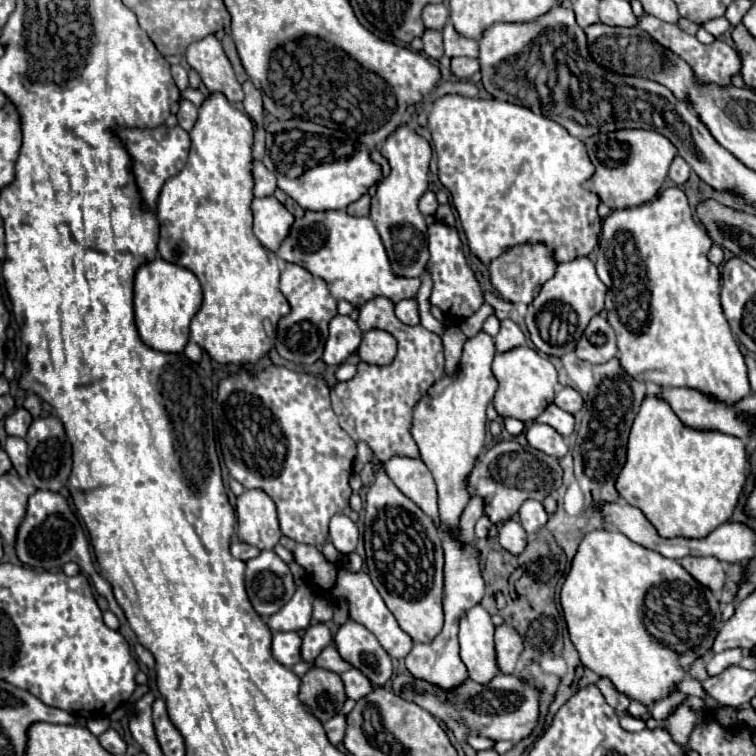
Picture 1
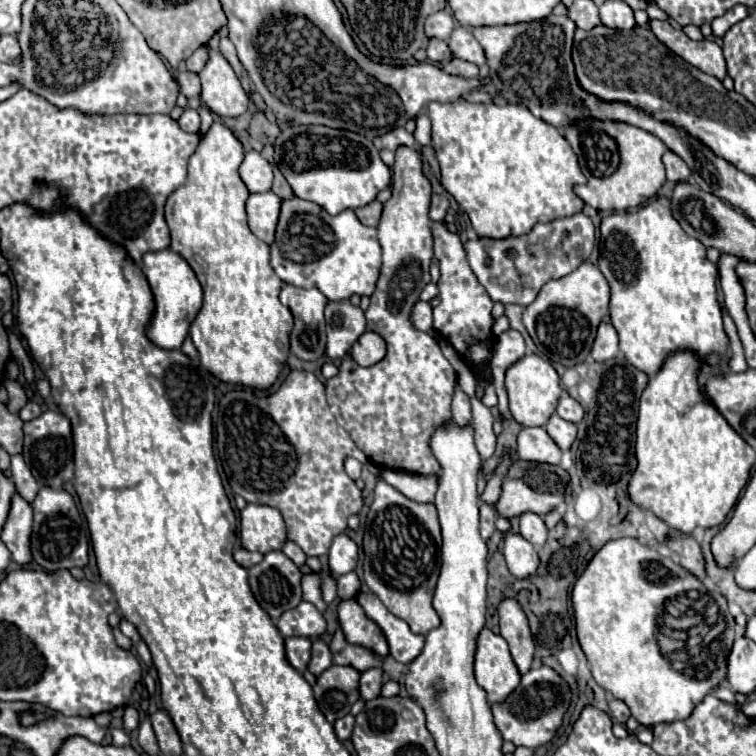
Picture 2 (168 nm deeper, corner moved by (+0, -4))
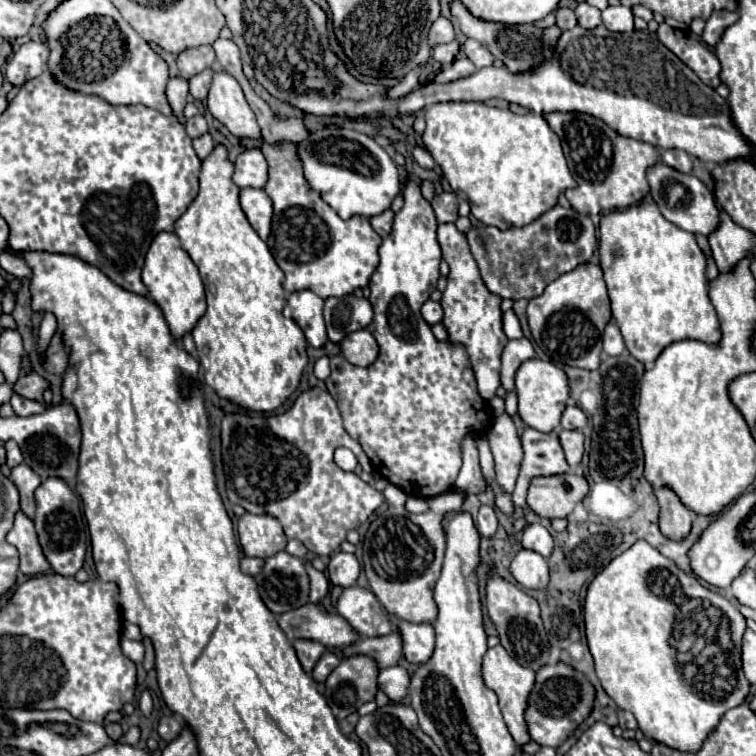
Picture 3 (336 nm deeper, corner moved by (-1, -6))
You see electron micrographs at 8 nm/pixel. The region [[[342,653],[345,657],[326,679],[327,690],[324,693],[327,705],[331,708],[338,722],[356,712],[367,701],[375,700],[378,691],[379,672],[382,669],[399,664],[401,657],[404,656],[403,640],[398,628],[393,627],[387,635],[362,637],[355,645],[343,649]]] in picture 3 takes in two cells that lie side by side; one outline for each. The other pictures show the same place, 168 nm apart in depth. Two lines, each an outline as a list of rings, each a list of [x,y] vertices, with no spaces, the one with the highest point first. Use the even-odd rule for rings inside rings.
[[[393,627],[387,635],[362,637],[355,645],[347,646],[342,653],[345,656],[363,654],[374,660],[380,670],[399,664],[403,653],[403,640],[398,628]]]
[[[345,656],[326,679],[327,705],[340,722],[367,701],[374,701],[378,691],[380,667],[369,656]]]

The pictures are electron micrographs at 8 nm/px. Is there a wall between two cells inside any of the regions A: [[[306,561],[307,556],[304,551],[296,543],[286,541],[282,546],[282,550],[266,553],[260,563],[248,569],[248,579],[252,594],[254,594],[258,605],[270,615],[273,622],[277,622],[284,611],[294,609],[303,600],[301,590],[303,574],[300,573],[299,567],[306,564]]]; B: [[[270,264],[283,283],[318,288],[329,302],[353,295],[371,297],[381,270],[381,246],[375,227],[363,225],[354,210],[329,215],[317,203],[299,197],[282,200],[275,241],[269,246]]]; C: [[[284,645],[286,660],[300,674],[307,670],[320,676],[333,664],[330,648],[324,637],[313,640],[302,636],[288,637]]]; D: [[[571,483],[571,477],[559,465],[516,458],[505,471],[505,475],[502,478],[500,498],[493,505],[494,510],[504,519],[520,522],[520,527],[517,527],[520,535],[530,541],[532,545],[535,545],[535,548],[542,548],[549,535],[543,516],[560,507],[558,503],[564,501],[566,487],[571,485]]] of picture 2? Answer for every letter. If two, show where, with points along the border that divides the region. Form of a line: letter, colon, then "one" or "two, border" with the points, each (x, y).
A: two, border (281, 550), (289, 559), (298, 568)
B: one
C: two, border (312, 640), (310, 656), (306, 665), (307, 669)
D: two, border (542, 516), (527, 510), (517, 519)

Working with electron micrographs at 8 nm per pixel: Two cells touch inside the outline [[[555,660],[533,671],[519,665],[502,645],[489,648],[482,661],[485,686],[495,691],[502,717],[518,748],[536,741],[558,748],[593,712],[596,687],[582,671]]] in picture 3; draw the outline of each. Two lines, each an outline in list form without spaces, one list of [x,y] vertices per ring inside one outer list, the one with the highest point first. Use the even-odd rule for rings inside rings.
[[[502,645],[489,648],[485,652],[482,661],[482,676],[485,686],[495,691],[498,698],[498,704],[501,709],[502,717],[507,724],[509,733],[516,741],[518,748],[530,743],[531,735],[528,733],[528,727],[525,720],[525,713],[528,707],[529,697],[536,682],[536,672],[533,669],[519,665],[516,659],[513,659]]]
[[[555,660],[536,672],[536,682],[529,697],[525,720],[531,739],[542,746],[558,748],[593,712],[596,687],[582,671],[564,661]]]

